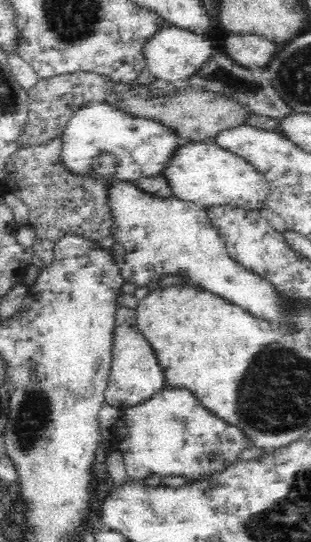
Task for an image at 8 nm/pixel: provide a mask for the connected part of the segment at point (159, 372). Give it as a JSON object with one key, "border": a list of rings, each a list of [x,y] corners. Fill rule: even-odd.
{"border":[[[119,306],[109,383],[105,392],[105,403],[120,409],[139,405],[145,399],[152,397],[156,391],[170,387],[165,377],[164,368],[158,362],[156,350],[138,329],[136,308]]]}

